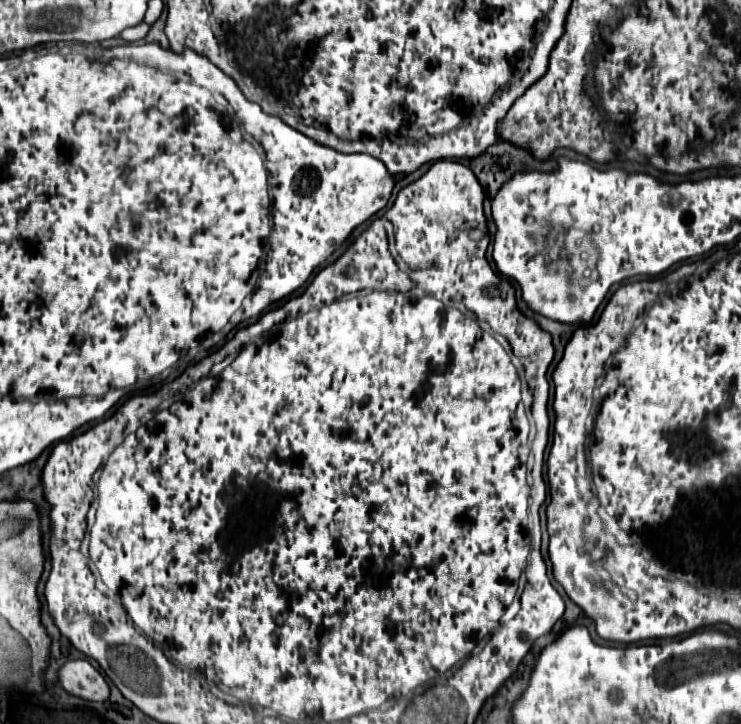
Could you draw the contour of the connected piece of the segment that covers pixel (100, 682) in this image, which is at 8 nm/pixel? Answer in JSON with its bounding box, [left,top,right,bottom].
[59,659,109,701]

